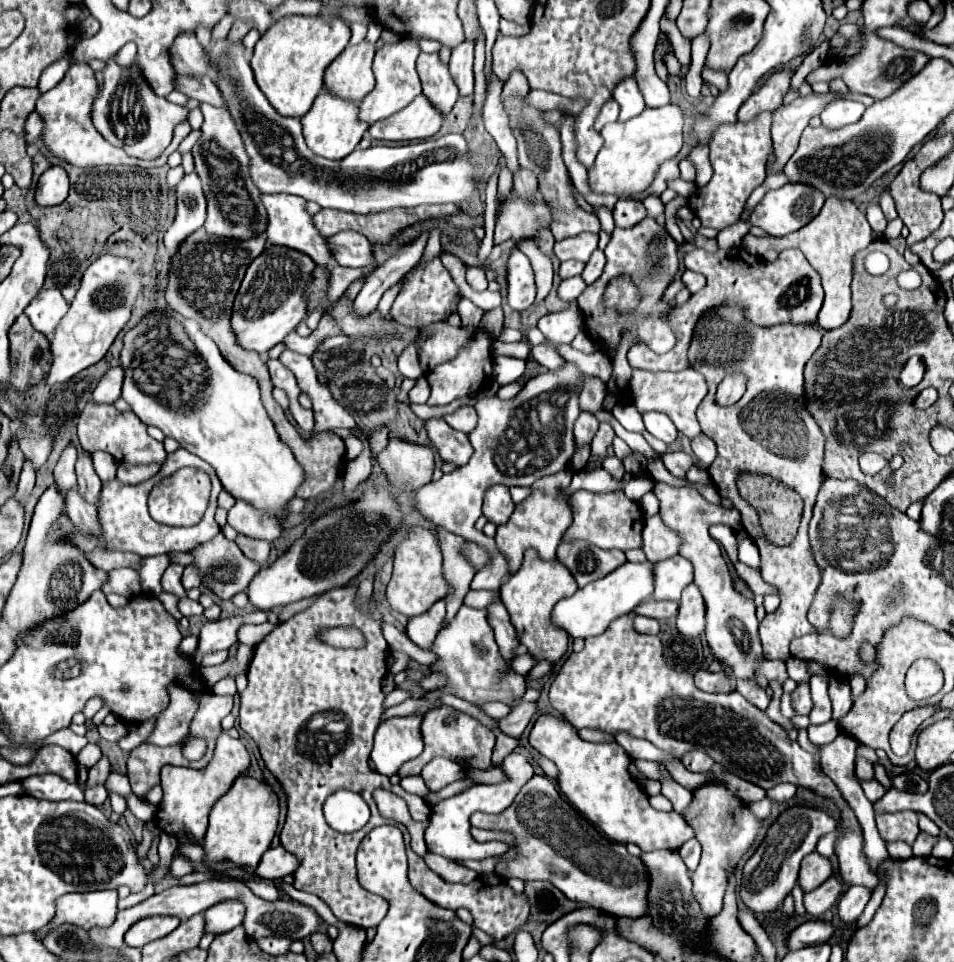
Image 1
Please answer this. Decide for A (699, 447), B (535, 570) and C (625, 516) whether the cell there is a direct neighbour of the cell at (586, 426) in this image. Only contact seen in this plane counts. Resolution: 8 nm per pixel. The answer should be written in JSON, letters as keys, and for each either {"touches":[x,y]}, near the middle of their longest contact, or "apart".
{"A":"apart","B":"apart","C":"apart"}

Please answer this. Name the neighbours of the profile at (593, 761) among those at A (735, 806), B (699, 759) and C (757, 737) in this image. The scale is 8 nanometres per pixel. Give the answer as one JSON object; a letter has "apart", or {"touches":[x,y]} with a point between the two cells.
{"A":{"touches":[689,825]},"B":"apart","C":{"touches":[569,721]}}

